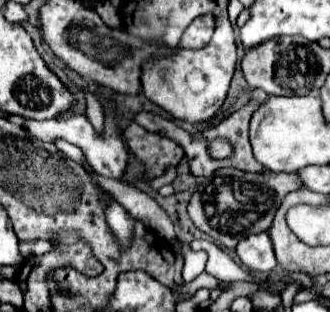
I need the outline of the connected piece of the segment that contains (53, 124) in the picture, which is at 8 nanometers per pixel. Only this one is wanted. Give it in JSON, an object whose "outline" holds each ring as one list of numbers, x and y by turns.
{"outline":[[104,103,104,111,106,111,106,129,104,135,98,137,96,131,92,129,90,121,82,115,74,115,68,121,58,121,58,119,50,119,50,121,36,121,36,119,28,119,24,123,24,131,40,141,48,141,54,143,56,139,64,139,76,147,80,147,86,155,88,165,94,169,94,173,102,175,102,177,112,177,112,179,120,179,122,173,126,173,126,149,124,143,118,137,118,129,114,123,114,111,110,109,110,103]]}

